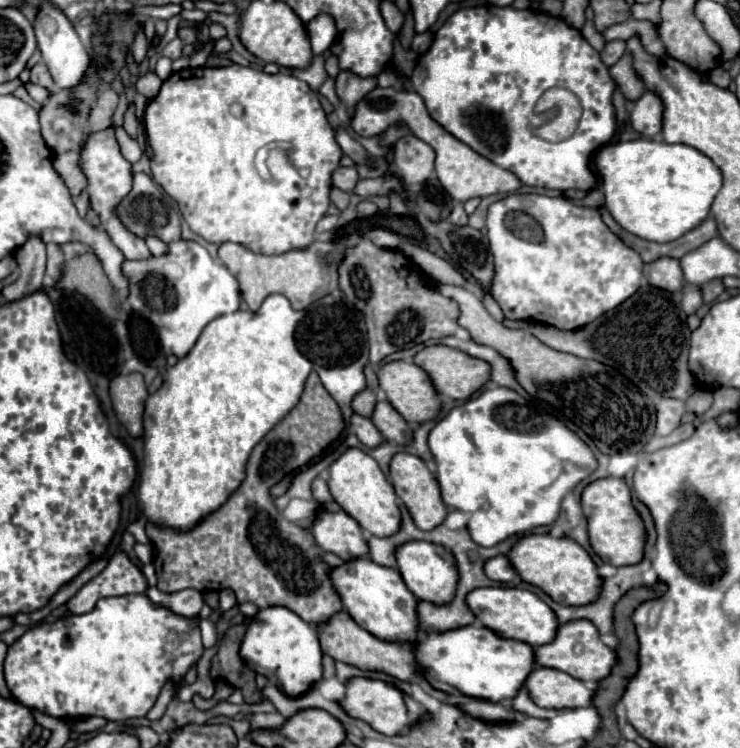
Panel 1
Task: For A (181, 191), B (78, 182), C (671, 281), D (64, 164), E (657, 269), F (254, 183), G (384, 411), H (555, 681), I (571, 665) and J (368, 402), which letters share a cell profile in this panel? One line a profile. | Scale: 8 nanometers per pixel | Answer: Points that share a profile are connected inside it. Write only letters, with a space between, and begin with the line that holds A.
A F
B D
C E
G
H
I
J

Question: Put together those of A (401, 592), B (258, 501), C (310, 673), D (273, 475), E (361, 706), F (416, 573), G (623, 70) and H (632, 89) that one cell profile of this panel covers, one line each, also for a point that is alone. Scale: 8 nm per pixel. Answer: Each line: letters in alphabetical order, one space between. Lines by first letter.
A
B D
C
E
F
G H

